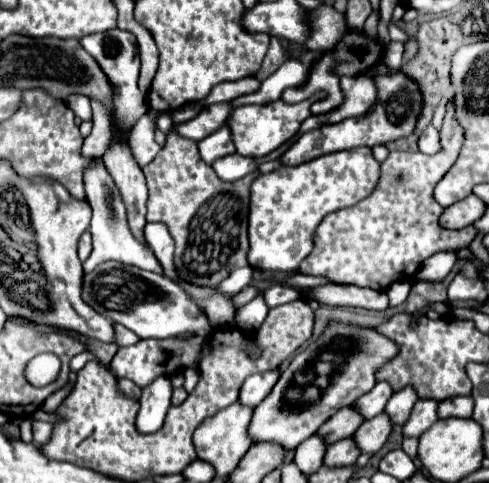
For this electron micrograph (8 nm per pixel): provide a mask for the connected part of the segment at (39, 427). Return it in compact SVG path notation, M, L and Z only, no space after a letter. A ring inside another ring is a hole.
M36 420L34 422L34 426L32 426L32 430L34 430L34 444L36 446L40 446L40 444L46 444L48 440L50 440L50 436L52 436L52 424L50 422L40 422L40 420Z

